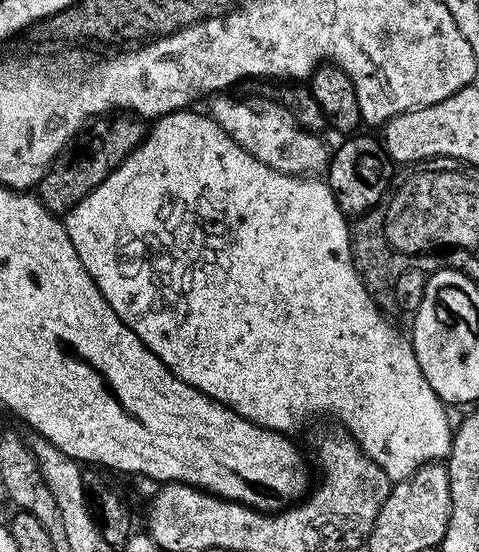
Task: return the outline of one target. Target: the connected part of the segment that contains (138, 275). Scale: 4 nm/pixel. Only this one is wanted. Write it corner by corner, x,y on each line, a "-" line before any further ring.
178,110
167,114
166,116
158,116
152,121
151,127
146,131
145,139
135,151
133,151
127,159
122,162
117,169
109,173
102,184
95,186
95,190
91,190
91,194
87,194
87,198
83,198
83,202
79,202
79,206
75,206
64,217
63,223
67,234
71,238
71,246
75,246
75,254
79,254
79,262
83,262
83,266
87,270
87,274
91,274
91,278
99,286
99,290
103,294
103,298
107,298
107,302
111,306
111,310
115,310
115,314
119,314
119,318
130,328
130,330
148,346
153,353
164,362
176,376
187,378
192,388
197,388
203,394
207,394
212,400
222,402
231,402
232,407
238,410
249,410
245,408
265,408
265,417
263,423
265,427
270,428
272,432
292,433
292,428
296,424
301,424
304,420
309,420
312,416
334,416
335,419
341,420
340,427
348,432
358,446
368,456
377,463
383,470
383,474
389,476
390,481
406,480
411,474
415,474
415,470
422,468
424,464
432,464
441,462
448,457
449,448
453,444
454,429
449,428
449,416
445,401
439,399
435,394
435,390
431,390
431,382
427,382
427,378
423,378
423,370
419,370
419,362
415,358
415,350
413,349
413,341
408,335
405,336
396,328
395,325
389,324
387,317
381,313
378,301
372,292
367,291
365,283
361,280
361,275
357,273
357,268
353,264
353,246
351,243
351,224
344,212
335,202
333,191
330,190
328,183
321,178
310,178
307,176
288,176
279,170
273,170
271,166
267,166
263,162
259,162
251,154
247,154
247,150
243,150
243,146
239,146
231,139
223,129
213,121
213,117
204,111
193,112
194,110

